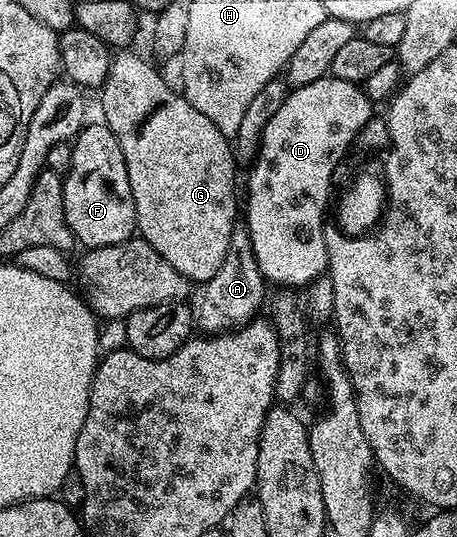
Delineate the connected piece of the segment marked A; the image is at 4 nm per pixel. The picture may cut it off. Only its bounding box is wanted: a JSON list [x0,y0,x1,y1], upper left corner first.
[196,225,267,335]

